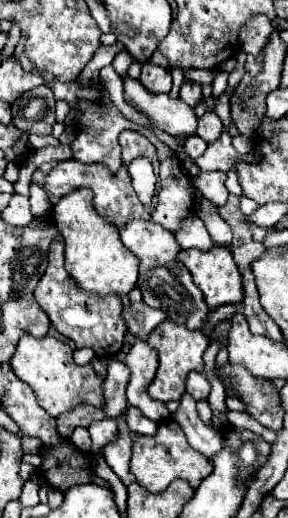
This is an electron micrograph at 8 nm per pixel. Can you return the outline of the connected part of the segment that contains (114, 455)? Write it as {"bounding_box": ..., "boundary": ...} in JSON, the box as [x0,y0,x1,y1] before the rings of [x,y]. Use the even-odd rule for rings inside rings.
{"bounding_box":[102,415,132,485],"boundary":[[[124,415],[118,417],[118,427],[122,431],[120,439],[114,443],[107,444],[102,449],[102,455],[106,459],[106,463],[112,467],[112,471],[128,485],[130,483],[130,455],[132,455],[132,439],[130,439],[130,431],[124,423]]]}

